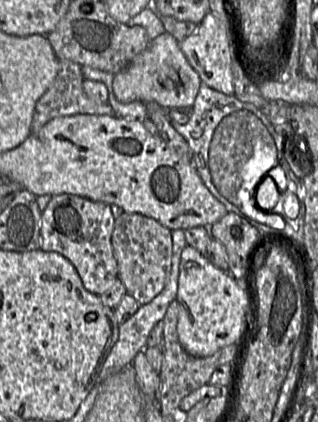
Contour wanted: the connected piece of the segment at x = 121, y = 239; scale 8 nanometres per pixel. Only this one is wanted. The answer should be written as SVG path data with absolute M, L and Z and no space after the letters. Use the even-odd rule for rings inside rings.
M124 212L116 216L111 243L118 266L118 279L124 284L126 293L140 305L149 303L163 290L169 278L173 247L172 231L153 218Z

